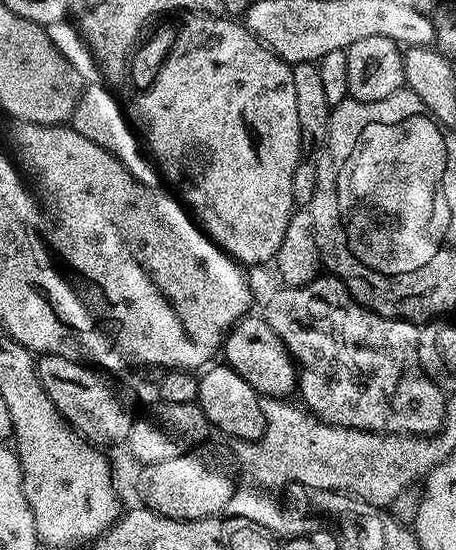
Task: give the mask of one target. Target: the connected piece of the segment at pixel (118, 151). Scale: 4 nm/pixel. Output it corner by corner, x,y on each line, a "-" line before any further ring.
101,84
83,87
82,97
76,102
76,110
70,115
69,127
75,128
81,136
88,138
88,142
96,142
96,146
113,154
136,182
157,189
160,184
160,173
149,151
144,147
139,133
132,127
123,105
121,108
117,98
110,92
113,91

